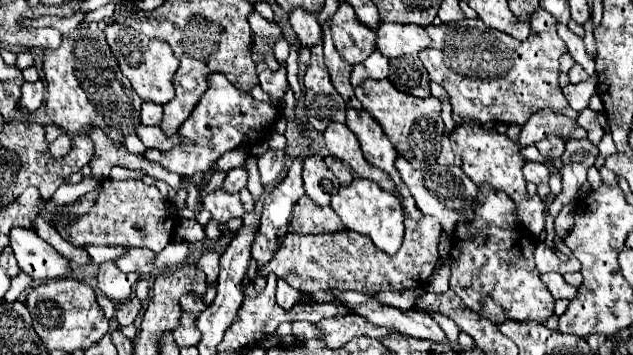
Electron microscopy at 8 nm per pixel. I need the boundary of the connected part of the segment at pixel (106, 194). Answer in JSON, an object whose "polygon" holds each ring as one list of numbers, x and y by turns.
{"polygon":[[106,179,102,181,102,189,92,205,92,209,88,213,84,213,82,217,76,217,72,221,64,221,62,217,68,215,66,205,56,205,50,209,50,215,60,231,60,235,70,241,76,247,84,247,84,245,120,245,120,247,148,247,152,251,162,251,170,241,172,241,172,233,174,233,174,213,172,213,172,205,170,201,156,189,156,185,144,185,142,181,114,181,114,179]]}

